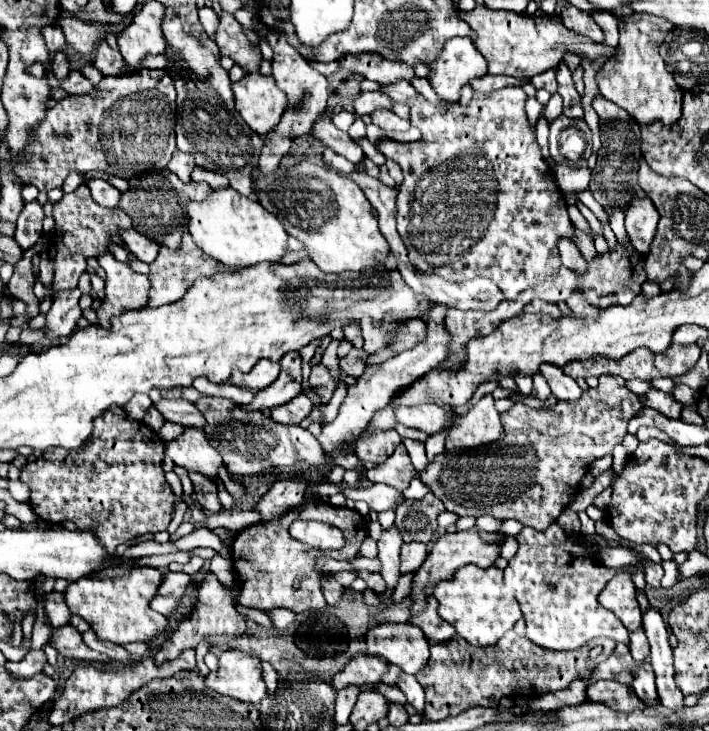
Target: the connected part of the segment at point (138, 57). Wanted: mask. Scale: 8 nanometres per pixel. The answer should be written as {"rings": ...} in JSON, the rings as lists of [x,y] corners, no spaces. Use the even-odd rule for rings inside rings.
{"rings":[[[146,1],[134,15],[134,21],[118,35],[120,53],[130,67],[138,69],[146,55],[164,53],[168,49],[168,41],[164,39],[164,33],[160,29],[162,21],[164,5]]]}

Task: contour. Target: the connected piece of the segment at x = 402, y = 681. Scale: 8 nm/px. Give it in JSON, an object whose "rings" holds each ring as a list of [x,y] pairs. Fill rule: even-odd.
{"rings":[[[402,673],[400,679],[398,679],[398,687],[406,695],[408,703],[418,711],[418,715],[422,715],[424,713],[424,689],[416,681],[416,677],[408,675],[408,673]]]}

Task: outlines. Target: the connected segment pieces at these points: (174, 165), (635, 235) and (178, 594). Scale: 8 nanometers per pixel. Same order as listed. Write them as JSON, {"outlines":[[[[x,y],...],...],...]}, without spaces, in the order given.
{"outlines":[[[[176,151],[176,155],[172,155],[170,163],[168,163],[168,171],[176,173],[184,183],[190,181],[190,173],[194,169],[194,159],[190,153],[182,153],[182,151]]],[[[634,199],[626,211],[626,231],[630,235],[632,247],[640,251],[640,255],[650,253],[652,239],[656,235],[658,211],[650,199]]],[[[166,573],[162,579],[162,585],[156,593],[156,597],[150,601],[150,607],[158,613],[162,613],[164,617],[172,615],[176,611],[176,607],[180,605],[182,595],[186,593],[188,585],[192,583],[192,577],[186,573]]]]}

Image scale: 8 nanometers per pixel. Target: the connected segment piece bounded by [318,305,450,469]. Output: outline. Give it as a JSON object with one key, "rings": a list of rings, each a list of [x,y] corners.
{"rings":[[[438,305],[438,307],[430,309],[430,321],[428,321],[428,337],[426,337],[426,341],[418,343],[410,351],[398,353],[396,357],[384,361],[382,365],[368,365],[366,371],[364,371],[364,375],[358,377],[356,383],[348,387],[348,395],[346,395],[344,403],[340,405],[338,417],[332,423],[326,423],[322,427],[322,435],[318,437],[318,441],[324,447],[324,451],[334,457],[336,465],[342,465],[346,469],[355,469],[358,457],[352,452],[338,448],[338,443],[342,443],[342,441],[350,443],[352,437],[356,433],[360,433],[368,425],[368,421],[372,419],[374,411],[384,409],[390,403],[390,399],[394,397],[394,393],[398,393],[400,389],[404,389],[410,383],[414,383],[416,379],[420,379],[426,371],[434,369],[440,363],[440,359],[444,359],[444,355],[448,355],[448,331],[444,331],[444,315],[446,315],[448,309],[450,309],[448,305]]]}

